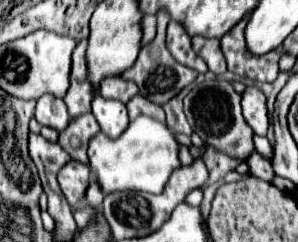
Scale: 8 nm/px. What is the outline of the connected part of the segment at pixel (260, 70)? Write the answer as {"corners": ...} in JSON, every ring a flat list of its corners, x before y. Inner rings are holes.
{"corners":[[245,16,227,36,221,38,221,50,227,58,227,70,239,76,245,76,249,80,257,82,273,82,275,76,279,74,279,50,273,50,265,56,253,56,245,48,245,24,249,16]]}

